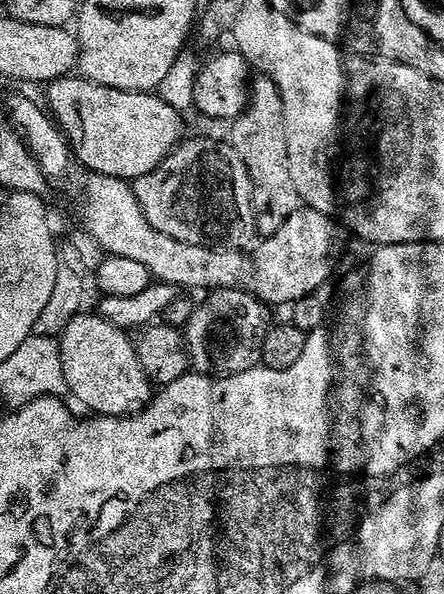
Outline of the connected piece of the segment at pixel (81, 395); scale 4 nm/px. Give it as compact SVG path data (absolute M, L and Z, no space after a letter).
M79 313L65 325L58 336L60 340L60 356L62 357L62 377L66 377L67 394L73 395L84 407L89 407L92 415L135 415L151 401L154 384L142 369L140 359L136 355L136 344L125 328L106 321L98 313L85 315Z

